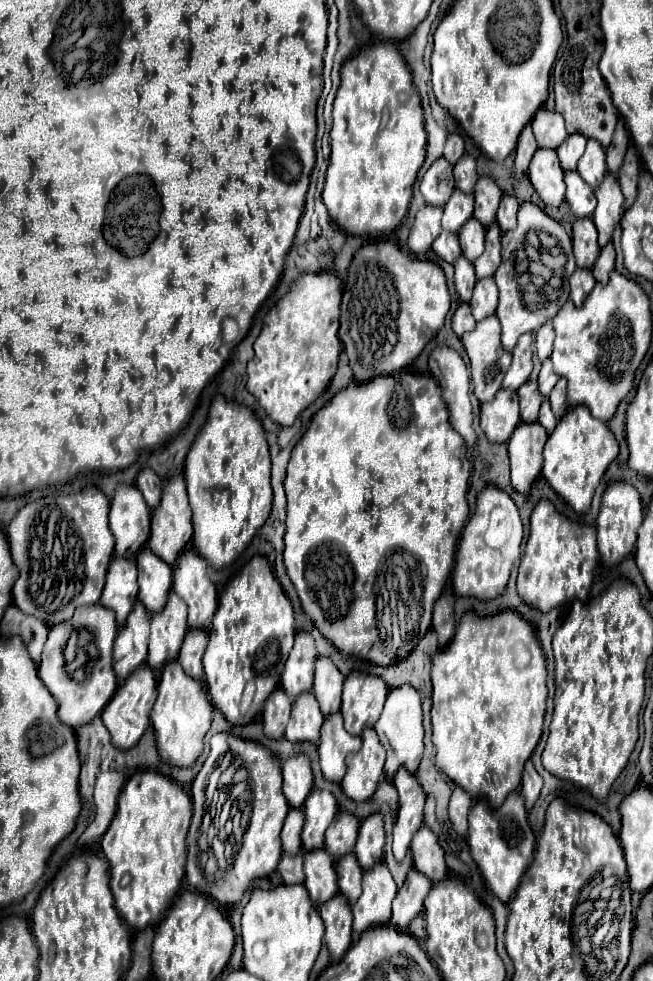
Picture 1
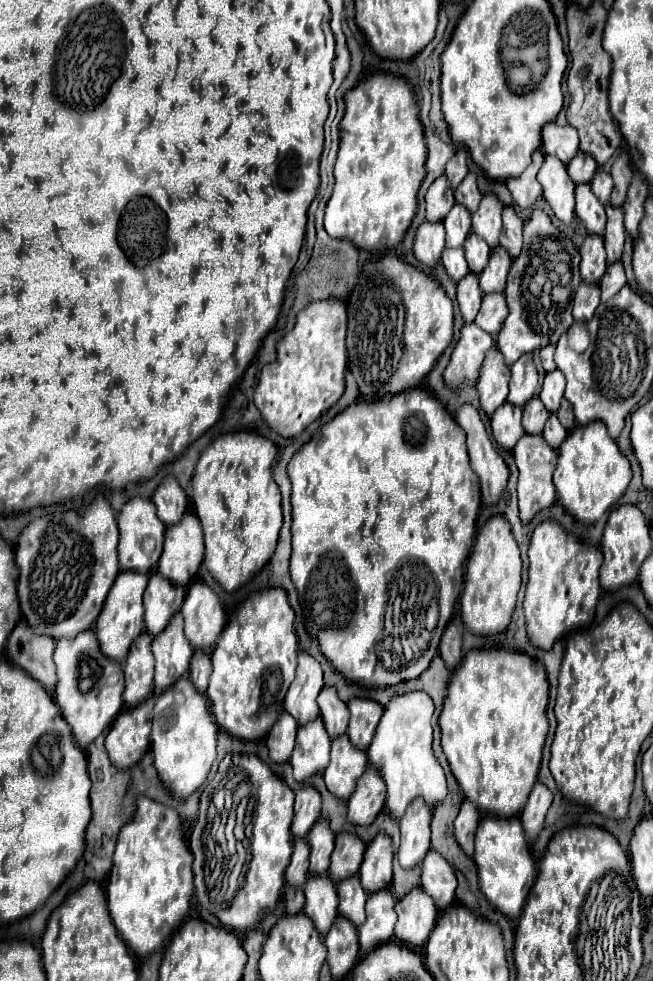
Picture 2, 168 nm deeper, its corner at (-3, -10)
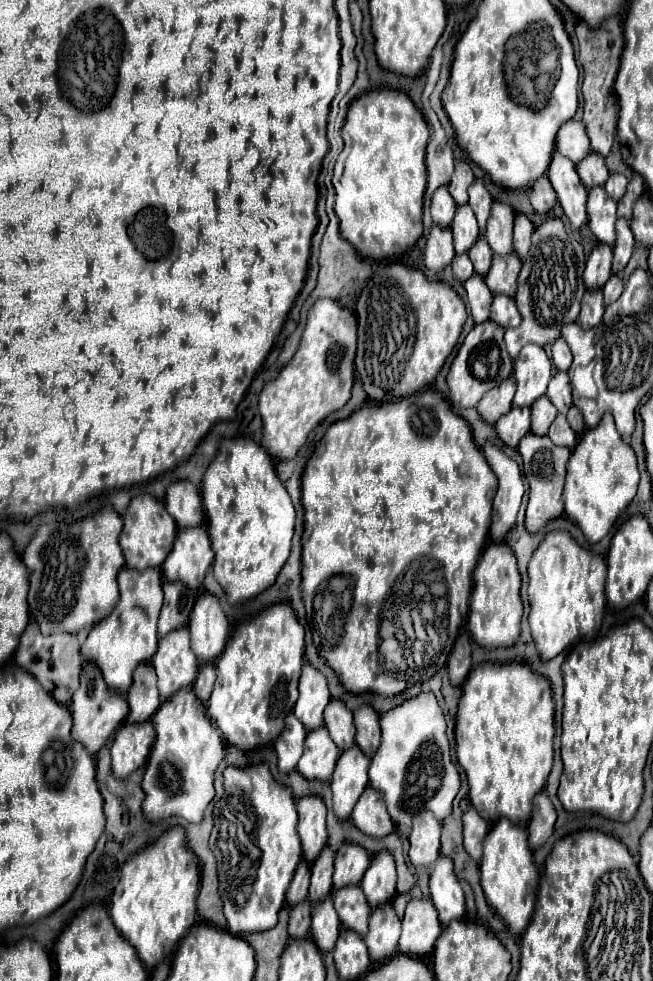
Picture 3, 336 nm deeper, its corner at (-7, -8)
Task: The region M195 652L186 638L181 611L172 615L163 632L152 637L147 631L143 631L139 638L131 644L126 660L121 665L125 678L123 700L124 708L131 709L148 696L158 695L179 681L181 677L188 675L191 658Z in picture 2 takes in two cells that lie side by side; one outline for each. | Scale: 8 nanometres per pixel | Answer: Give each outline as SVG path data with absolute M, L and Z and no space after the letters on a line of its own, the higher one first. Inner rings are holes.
M181 611L172 615L163 632L153 637L154 657L153 689L158 695L188 675L191 658L195 652L186 638Z
M143 631L131 644L131 650L121 665L125 678L124 708L131 709L140 705L148 696L154 695L152 642L153 637Z

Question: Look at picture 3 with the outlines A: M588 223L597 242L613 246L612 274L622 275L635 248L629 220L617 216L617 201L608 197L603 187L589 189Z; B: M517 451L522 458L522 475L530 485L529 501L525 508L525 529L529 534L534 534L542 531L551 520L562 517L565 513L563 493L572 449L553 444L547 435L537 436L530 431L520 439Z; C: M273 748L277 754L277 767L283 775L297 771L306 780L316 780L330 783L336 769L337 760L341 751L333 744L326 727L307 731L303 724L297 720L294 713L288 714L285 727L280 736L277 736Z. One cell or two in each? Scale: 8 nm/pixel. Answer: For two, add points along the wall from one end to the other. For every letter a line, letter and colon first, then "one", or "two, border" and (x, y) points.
A: two, border (619, 218), (614, 225), (615, 242), (613, 245)
B: one
C: two, border (307, 731), (304, 739), (304, 749), (296, 764), (297, 770)

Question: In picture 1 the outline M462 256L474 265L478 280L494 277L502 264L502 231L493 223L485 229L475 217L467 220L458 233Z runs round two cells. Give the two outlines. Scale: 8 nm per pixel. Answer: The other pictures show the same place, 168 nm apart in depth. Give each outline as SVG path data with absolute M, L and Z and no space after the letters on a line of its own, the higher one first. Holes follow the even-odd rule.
M475 217L467 220L458 233L462 256L471 263L481 256L485 249L486 229Z
M499 225L488 226L485 235L485 249L473 263L478 280L494 277L498 266L502 264L502 231Z

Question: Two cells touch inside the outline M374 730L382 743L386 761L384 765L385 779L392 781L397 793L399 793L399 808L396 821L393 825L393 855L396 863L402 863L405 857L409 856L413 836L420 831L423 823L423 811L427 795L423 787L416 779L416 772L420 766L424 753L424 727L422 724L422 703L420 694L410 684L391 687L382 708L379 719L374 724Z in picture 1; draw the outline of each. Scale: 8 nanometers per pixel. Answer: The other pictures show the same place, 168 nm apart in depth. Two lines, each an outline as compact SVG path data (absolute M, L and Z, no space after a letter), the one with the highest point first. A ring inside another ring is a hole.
M410 684L391 687L381 715L374 724L374 730L377 732L386 753L385 779L393 781L400 769L405 769L410 775L416 775L424 753L422 703L416 688L413 688Z
M405 769L397 772L392 783L399 793L399 808L392 829L392 852L396 863L402 863L402 860L409 856L413 836L416 836L416 832L424 825L423 807L427 795L417 781L416 775L410 775Z

